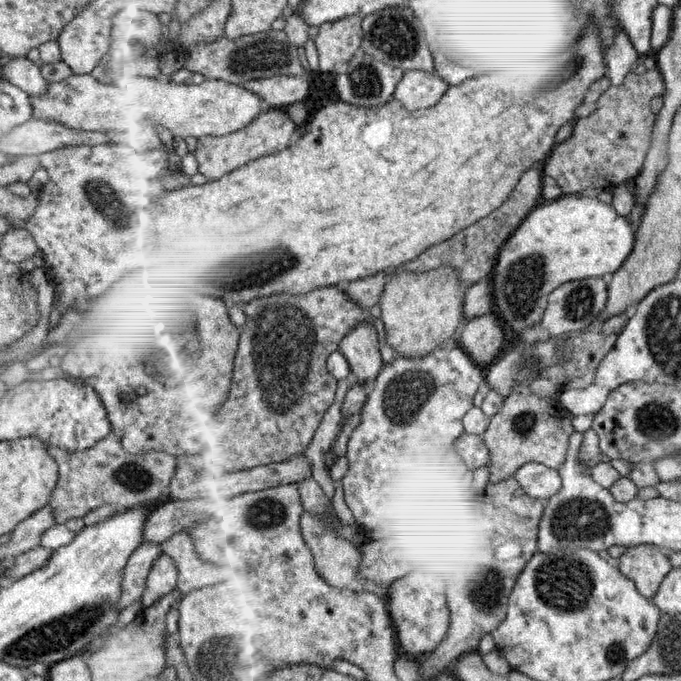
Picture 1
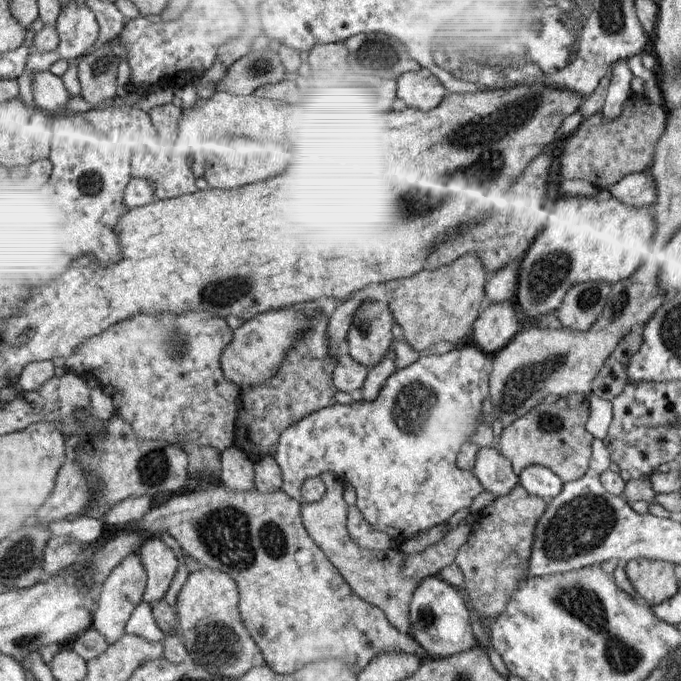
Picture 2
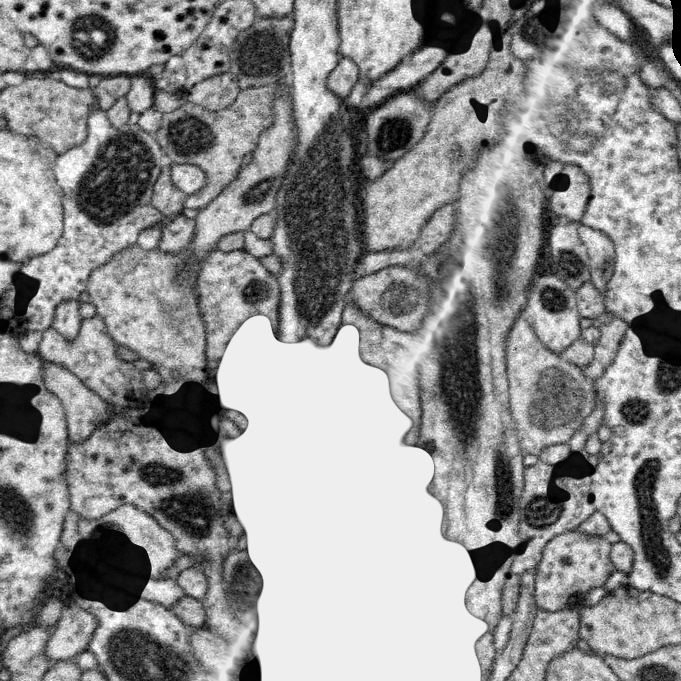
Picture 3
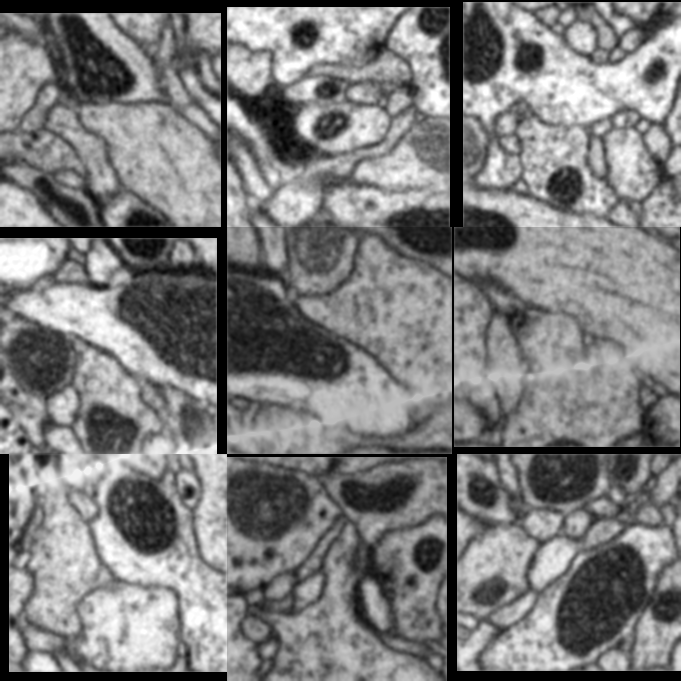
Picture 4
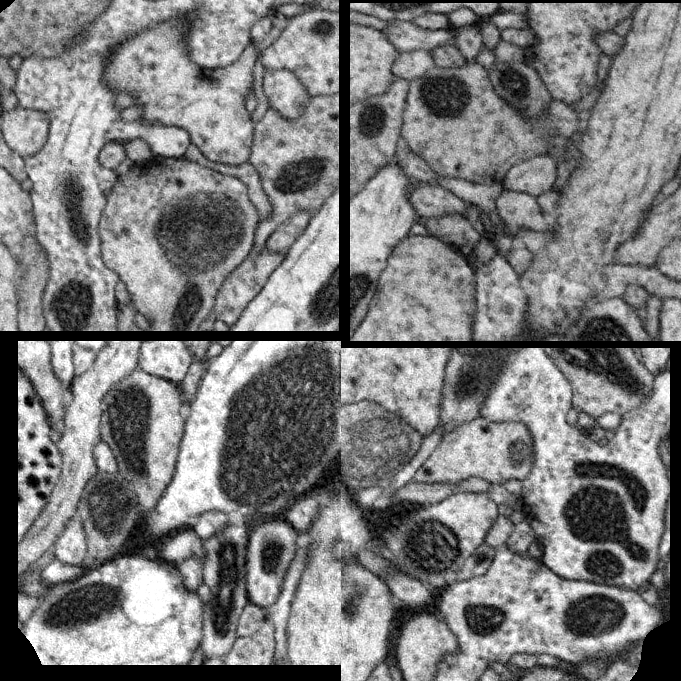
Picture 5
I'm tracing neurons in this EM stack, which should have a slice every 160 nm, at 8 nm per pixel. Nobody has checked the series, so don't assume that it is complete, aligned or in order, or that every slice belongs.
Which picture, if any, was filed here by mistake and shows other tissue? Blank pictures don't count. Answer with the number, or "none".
none

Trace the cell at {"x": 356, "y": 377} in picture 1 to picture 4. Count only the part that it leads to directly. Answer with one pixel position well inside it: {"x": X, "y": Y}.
{"x": 321, "y": 253}

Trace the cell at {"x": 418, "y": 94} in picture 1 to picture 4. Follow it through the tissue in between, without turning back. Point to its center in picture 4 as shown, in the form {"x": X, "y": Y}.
{"x": 250, "y": 74}

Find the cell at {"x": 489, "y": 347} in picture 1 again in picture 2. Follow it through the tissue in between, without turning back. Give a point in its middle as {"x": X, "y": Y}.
{"x": 496, "y": 325}

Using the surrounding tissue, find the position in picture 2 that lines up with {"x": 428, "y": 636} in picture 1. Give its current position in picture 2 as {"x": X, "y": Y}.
{"x": 435, "y": 645}

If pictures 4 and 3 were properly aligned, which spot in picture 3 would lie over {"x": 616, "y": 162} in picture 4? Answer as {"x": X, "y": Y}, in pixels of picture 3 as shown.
{"x": 570, "y": 556}

